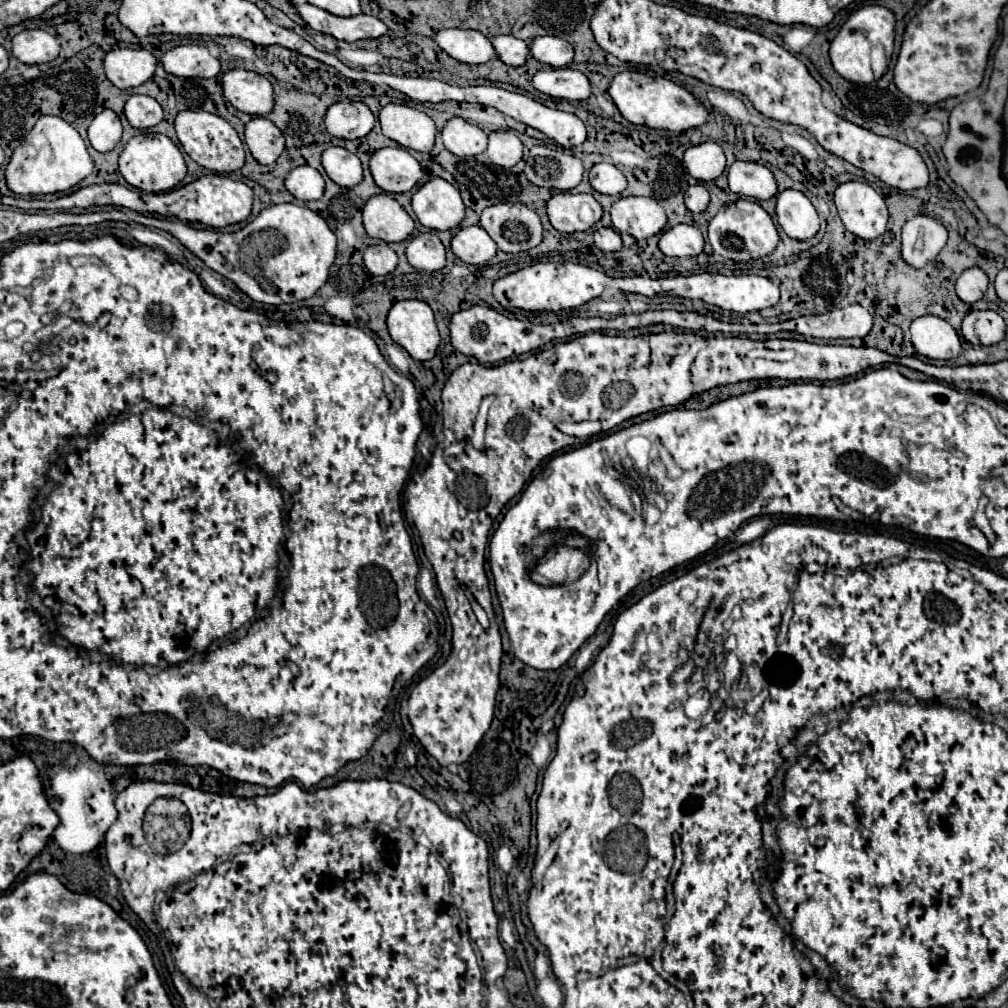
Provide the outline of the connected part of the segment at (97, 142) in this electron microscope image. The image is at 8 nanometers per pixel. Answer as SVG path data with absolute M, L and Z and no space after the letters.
M105 108L89 124L89 142L97 152L111 152L121 140L121 120L119 116Z

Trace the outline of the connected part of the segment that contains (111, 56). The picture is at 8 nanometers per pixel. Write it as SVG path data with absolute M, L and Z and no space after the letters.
M121 48L121 50L111 50L105 56L105 74L111 84L117 88L135 88L153 78L157 68L157 58L143 50L131 50L131 48Z

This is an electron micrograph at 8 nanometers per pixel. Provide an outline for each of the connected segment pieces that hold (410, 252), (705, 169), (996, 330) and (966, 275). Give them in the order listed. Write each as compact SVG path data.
M435 232L419 234L407 246L407 260L415 270L441 270L445 266L445 246Z
M703 142L691 146L683 160L687 172L699 182L711 182L725 170L725 154L717 142Z
M975 310L965 316L961 334L973 346L991 346L1003 340L1005 328L1005 320L997 312Z
M969 268L965 270L955 288L957 288L957 296L965 302L965 304L973 304L977 300L983 298L985 290L987 290L987 274L981 270L981 268Z

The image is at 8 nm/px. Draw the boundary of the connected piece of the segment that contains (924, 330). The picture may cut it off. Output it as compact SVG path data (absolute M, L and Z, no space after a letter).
M921 316L911 324L913 348L931 360L955 360L961 342L953 326L937 316Z

